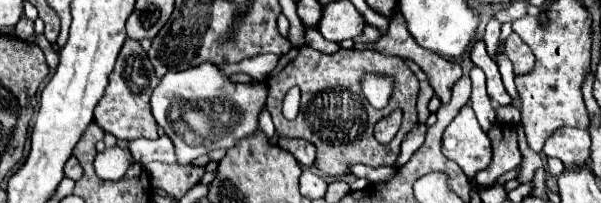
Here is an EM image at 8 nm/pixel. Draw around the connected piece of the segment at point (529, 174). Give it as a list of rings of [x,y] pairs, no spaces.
[[[522,126],[518,128],[518,144],[520,144],[520,152],[522,152],[522,156],[524,156],[524,162],[522,162],[522,166],[520,166],[520,176],[518,176],[518,180],[520,180],[520,182],[530,182],[530,180],[534,178],[534,172],[536,172],[538,168],[542,168],[542,160],[540,160],[540,156],[538,156],[534,150],[530,150],[530,146],[526,144],[526,136],[524,136]]]

